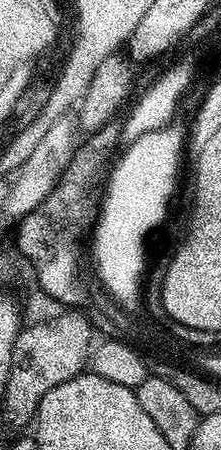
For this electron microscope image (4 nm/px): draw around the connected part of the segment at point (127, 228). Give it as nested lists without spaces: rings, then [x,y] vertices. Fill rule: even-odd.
[[[180,121],[171,122],[160,131],[152,131],[146,135],[140,136],[130,145],[125,146],[122,157],[117,158],[116,164],[111,170],[110,183],[107,193],[104,193],[98,220],[100,219],[96,233],[94,235],[94,259],[96,269],[101,281],[108,287],[110,298],[117,306],[122,305],[124,313],[139,314],[144,305],[142,305],[142,277],[144,275],[144,245],[146,236],[148,236],[165,217],[168,211],[170,199],[176,187],[178,171],[180,169],[180,159],[184,157],[184,148],[188,137]]]

